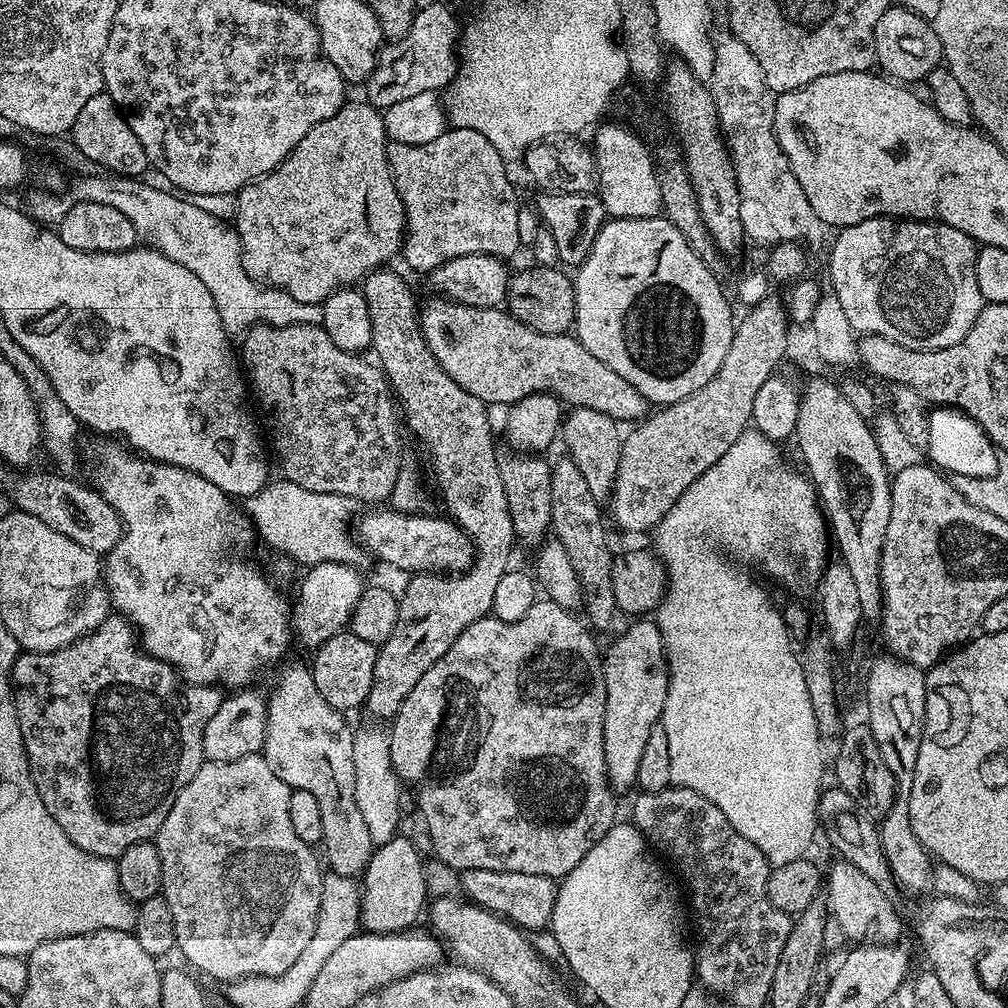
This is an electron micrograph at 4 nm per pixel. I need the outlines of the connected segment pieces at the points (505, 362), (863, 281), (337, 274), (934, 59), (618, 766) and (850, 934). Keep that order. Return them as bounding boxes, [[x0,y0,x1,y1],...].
[[419,298,649,422],[828,216,986,352],[234,102,404,306],[874,6,944,86],[603,618,668,794],[826,859,904,942]]

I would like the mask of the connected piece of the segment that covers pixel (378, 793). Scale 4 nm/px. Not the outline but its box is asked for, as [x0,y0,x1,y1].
[354,728,402,845]

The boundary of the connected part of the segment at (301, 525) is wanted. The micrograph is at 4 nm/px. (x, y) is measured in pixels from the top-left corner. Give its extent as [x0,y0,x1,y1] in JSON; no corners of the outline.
[244,478,362,566]

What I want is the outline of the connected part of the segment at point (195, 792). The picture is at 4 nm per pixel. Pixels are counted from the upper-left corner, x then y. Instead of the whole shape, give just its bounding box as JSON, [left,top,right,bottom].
[154,755,324,982]

